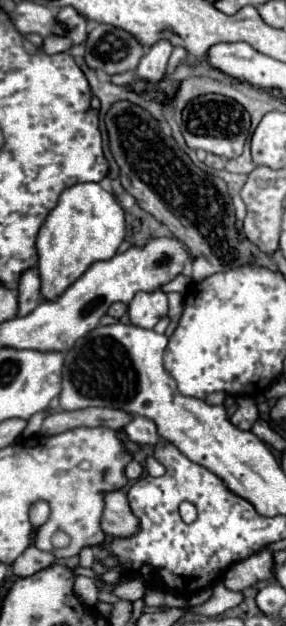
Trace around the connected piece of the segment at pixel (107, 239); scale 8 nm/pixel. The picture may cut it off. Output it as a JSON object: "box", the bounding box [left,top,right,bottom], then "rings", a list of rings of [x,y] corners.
{"box":[37,184,125,300],"rings":[[[75,184],[59,196],[59,204],[49,212],[37,236],[41,294],[45,300],[57,300],[73,280],[77,280],[93,262],[115,256],[125,238],[125,216],[121,204],[99,184]]]}

